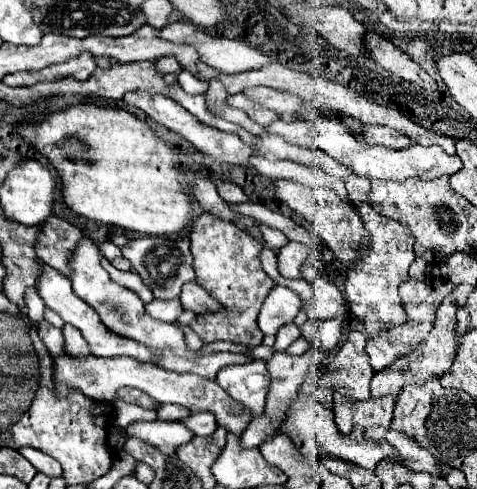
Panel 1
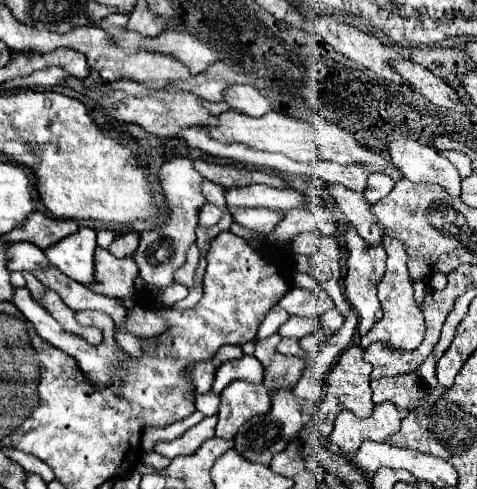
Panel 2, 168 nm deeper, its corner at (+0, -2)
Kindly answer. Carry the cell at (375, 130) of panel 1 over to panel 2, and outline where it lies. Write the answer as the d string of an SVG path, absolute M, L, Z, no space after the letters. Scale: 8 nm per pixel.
M397 139L389 145L391 163L413 183L439 183L451 197L461 195L459 171L437 151L413 139Z

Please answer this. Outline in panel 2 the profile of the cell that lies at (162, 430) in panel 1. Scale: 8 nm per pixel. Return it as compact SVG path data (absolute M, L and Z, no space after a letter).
M211 415L211 417L205 417L199 425L191 427L185 435L181 435L179 439L175 441L169 441L169 443L159 443L155 447L155 453L167 457L167 459L175 459L179 455L191 455L195 453L203 441L215 437L215 425L217 425L217 415Z

